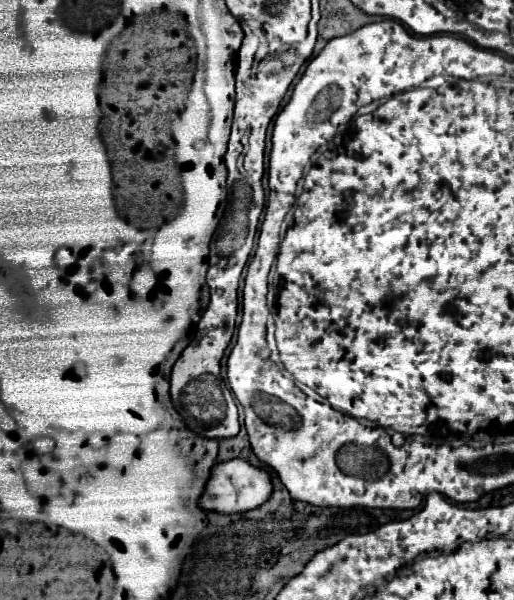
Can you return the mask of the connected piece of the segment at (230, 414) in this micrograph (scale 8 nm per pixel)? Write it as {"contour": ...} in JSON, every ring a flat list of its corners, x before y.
{"contour":[[226,411,224,419,208,429,204,429,206,437,212,439,224,439,224,437,234,437,240,431,240,423,238,423,238,411]]}

